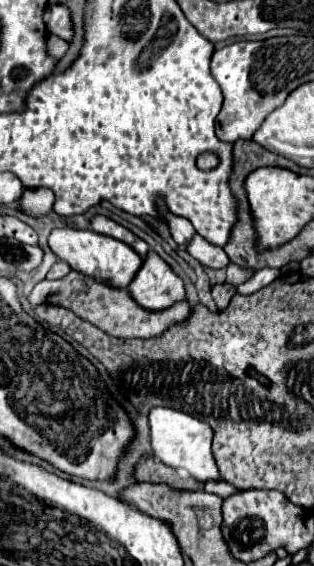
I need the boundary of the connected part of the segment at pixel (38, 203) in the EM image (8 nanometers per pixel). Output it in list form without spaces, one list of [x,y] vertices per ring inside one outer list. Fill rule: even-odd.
[[[26,189],[20,207],[30,215],[46,215],[52,209],[52,203],[54,193],[50,189]]]

